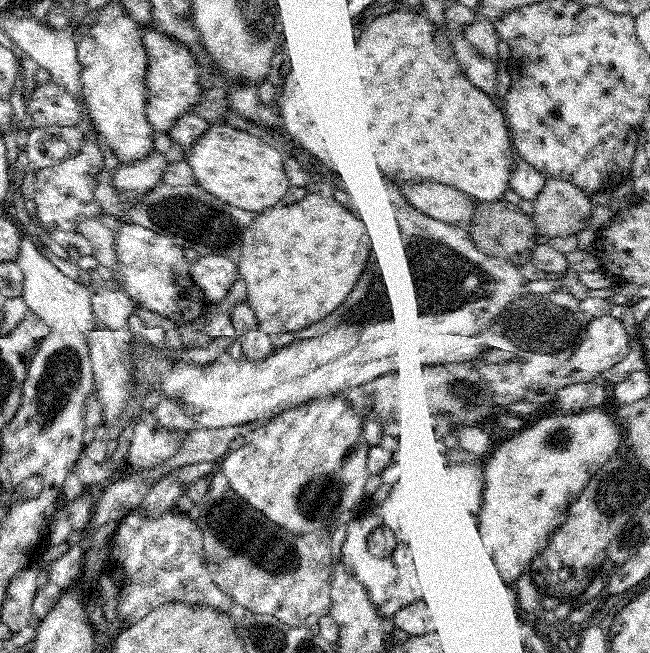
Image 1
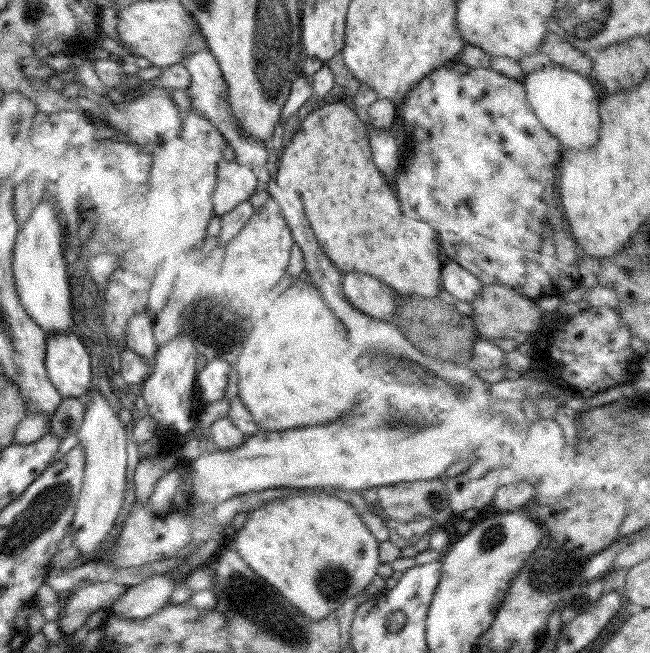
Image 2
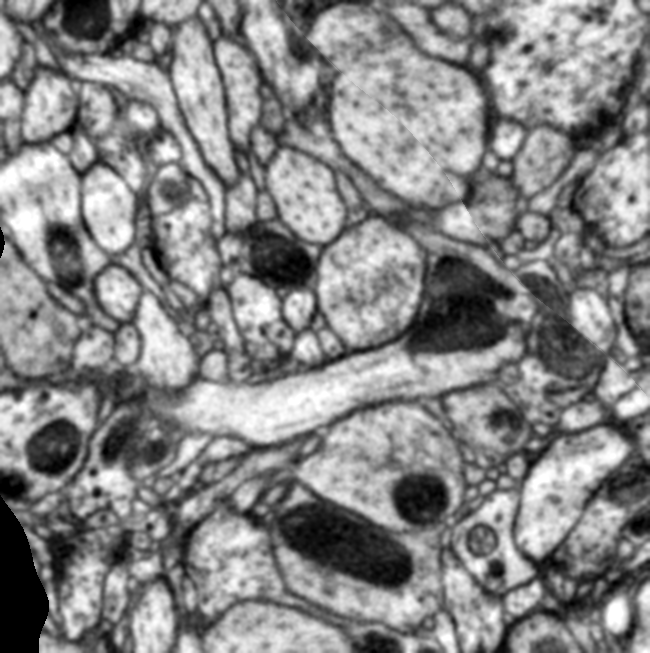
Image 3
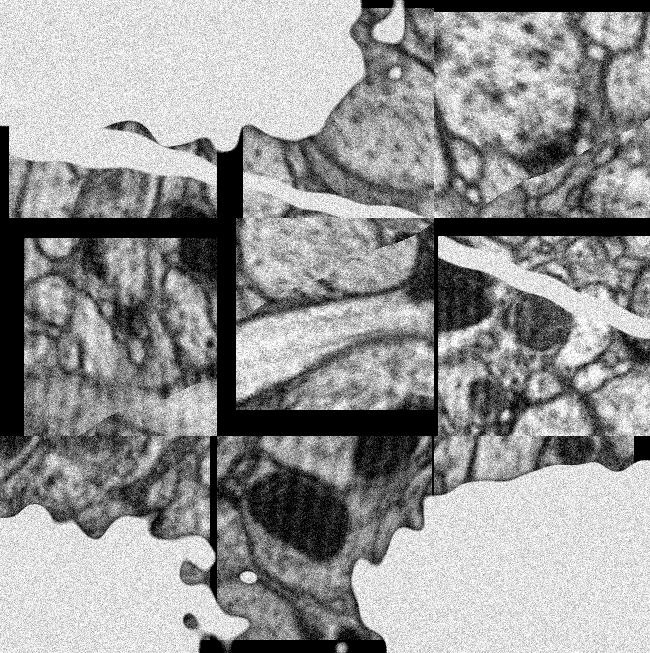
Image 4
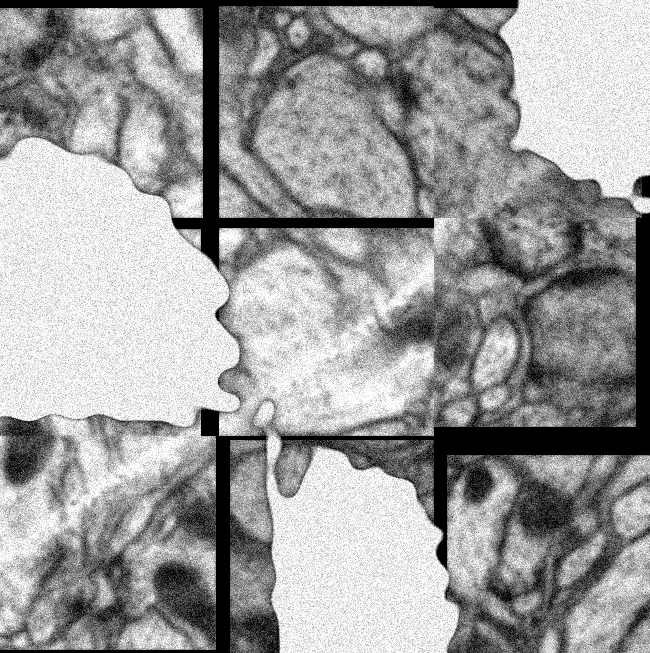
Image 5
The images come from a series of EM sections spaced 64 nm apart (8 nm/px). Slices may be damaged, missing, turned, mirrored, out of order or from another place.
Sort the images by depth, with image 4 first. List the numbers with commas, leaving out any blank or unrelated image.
4, 3, 1, 2, 5

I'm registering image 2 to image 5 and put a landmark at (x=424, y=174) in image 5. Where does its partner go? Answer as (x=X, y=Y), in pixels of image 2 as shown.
(x=453, y=251)

